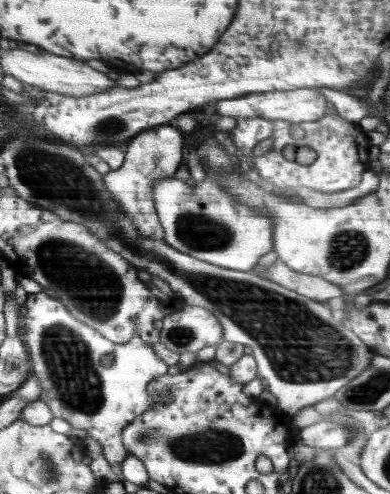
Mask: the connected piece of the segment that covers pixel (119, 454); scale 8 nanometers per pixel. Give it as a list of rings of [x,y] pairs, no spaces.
[[[45,292],[28,294],[24,308],[24,318],[28,324],[28,335],[25,337],[24,345],[30,359],[30,373],[35,374],[43,386],[41,401],[47,403],[53,417],[62,417],[71,427],[85,429],[87,435],[97,440],[111,467],[117,464],[122,466],[129,453],[123,442],[124,428],[127,428],[136,417],[148,412],[153,405],[166,405],[173,401],[173,394],[163,392],[153,395],[148,390],[149,383],[167,374],[169,365],[156,352],[155,345],[144,342],[139,336],[133,336],[124,344],[112,342],[100,331],[77,319],[63,302],[48,296]]]

